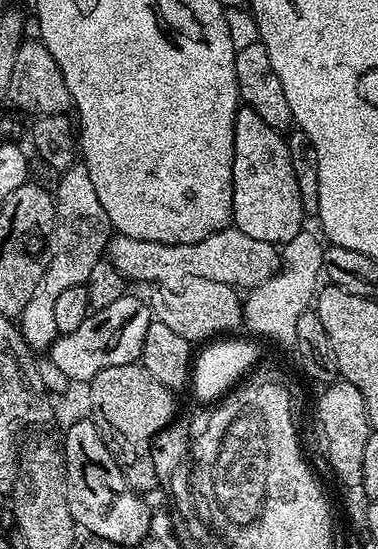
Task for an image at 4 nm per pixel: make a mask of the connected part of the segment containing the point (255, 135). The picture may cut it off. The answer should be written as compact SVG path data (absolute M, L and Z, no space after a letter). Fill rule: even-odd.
M246 106L235 115L231 218L241 234L276 246L289 243L305 228L301 190L297 190L297 174L293 174L284 133L268 126L257 110Z

